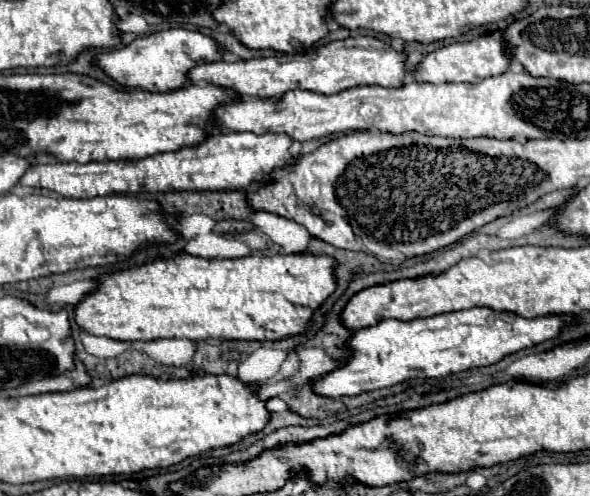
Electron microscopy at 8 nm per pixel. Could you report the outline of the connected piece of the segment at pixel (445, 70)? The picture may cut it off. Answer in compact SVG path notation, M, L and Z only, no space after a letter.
M495 30L484 34L476 40L468 42L454 42L448 46L442 46L430 54L426 54L418 64L416 72L412 72L416 82L480 82L488 76L496 76L508 70L510 64L510 54L504 52L501 37L503 31Z

